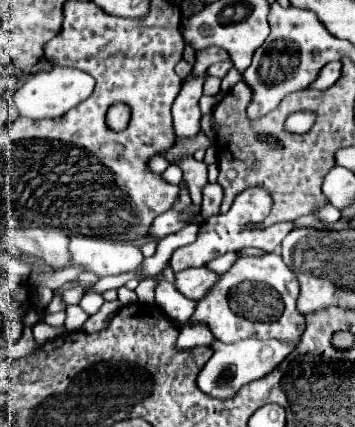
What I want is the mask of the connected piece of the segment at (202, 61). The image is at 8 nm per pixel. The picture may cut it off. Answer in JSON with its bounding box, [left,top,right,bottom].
[191,47,231,77]

